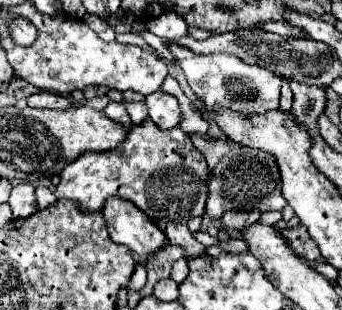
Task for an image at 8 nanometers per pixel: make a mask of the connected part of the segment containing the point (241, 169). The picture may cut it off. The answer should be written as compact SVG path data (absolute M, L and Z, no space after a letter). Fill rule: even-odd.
M190 136L190 138L198 146L198 150L202 150L202 154L208 162L208 170L212 174L212 178L210 178L210 198L206 202L206 212L208 212L210 218L220 218L228 210L268 212L268 210L282 210L286 206L286 202L280 194L280 172L276 170L276 162L272 162L272 158L268 158L268 154L264 154L262 150L252 150L252 148L238 148L230 140L218 142L214 138L212 140L202 140L200 136Z

